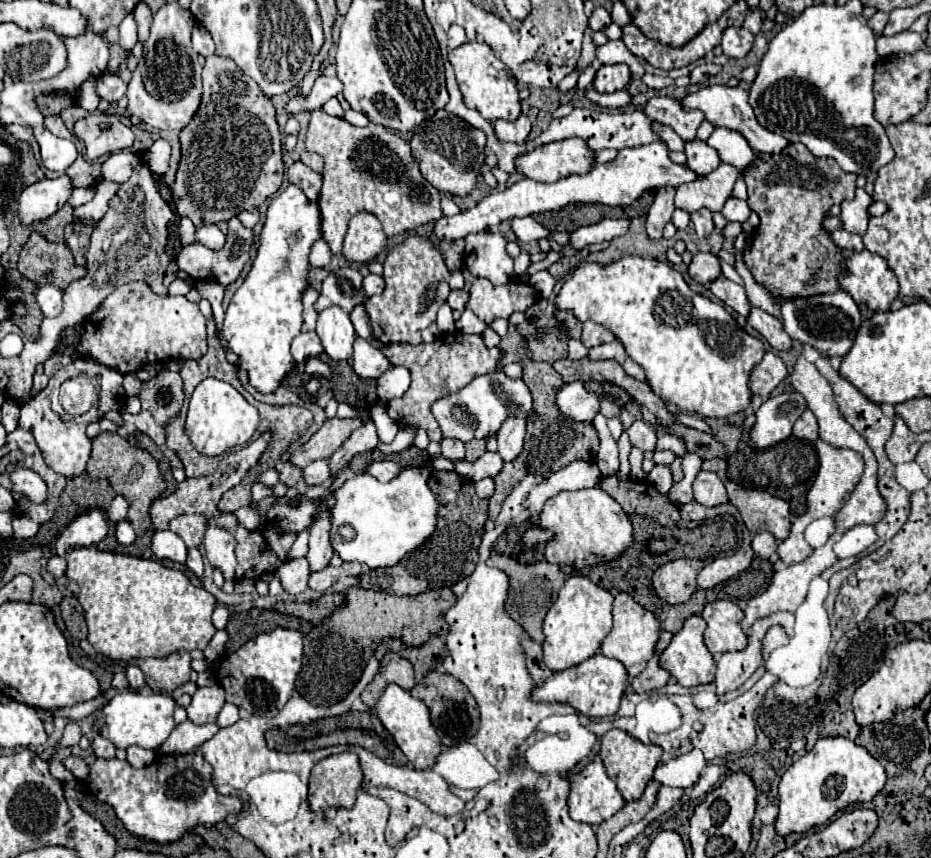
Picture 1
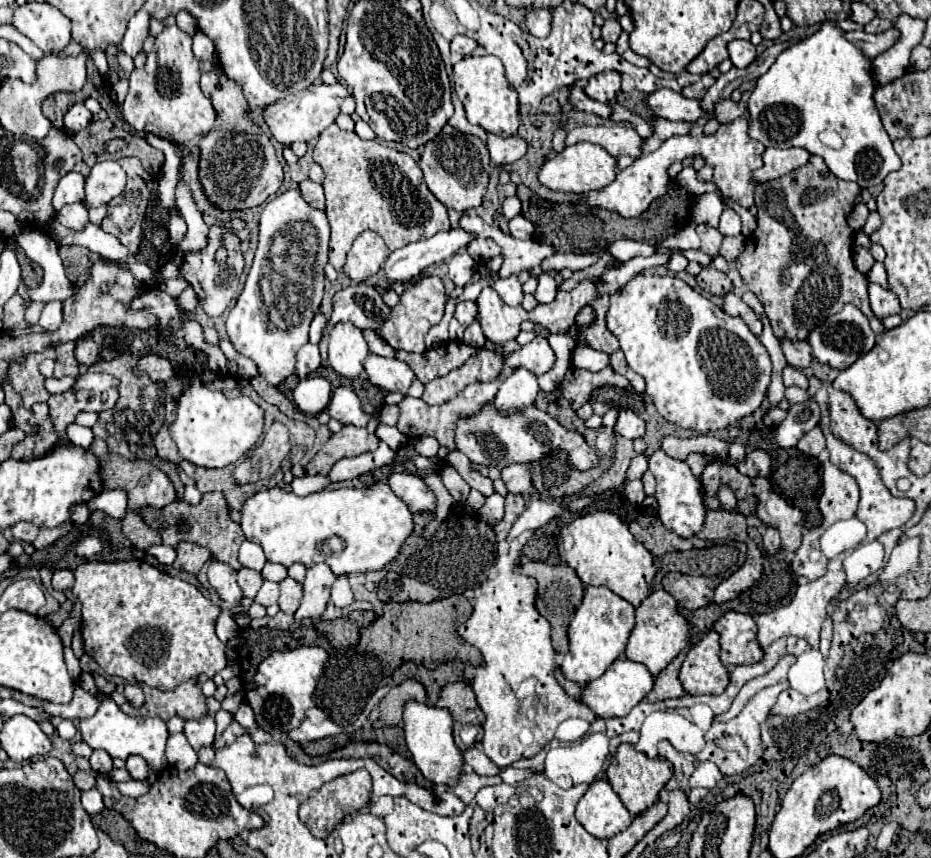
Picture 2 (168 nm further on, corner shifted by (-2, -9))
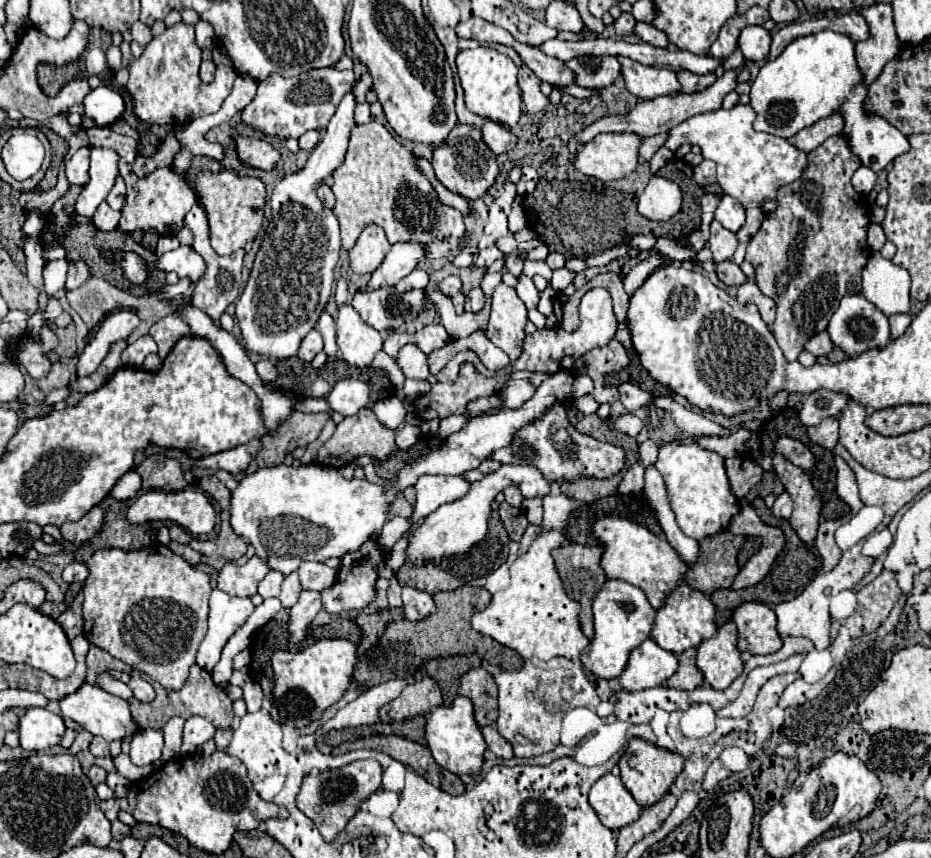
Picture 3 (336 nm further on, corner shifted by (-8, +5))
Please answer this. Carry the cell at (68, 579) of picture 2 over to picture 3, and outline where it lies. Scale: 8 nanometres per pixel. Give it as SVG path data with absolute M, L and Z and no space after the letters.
M71 562L65 570L63 570L63 580L65 582L85 582L87 578L87 566L83 562Z

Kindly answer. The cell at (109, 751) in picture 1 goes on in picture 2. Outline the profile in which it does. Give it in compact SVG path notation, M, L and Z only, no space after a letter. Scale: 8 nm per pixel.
M93 750L93 754L91 754L89 762L91 762L91 768L93 768L93 772L107 774L107 772L111 772L111 768L113 768L111 756L109 756L105 750Z

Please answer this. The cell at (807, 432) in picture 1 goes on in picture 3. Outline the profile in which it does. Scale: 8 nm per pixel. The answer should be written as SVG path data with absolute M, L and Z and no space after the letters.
M823 418L817 426L809 426L807 434L809 434L811 442L833 450L837 440L839 440L839 432L837 430L839 430L839 424L837 424L835 418Z

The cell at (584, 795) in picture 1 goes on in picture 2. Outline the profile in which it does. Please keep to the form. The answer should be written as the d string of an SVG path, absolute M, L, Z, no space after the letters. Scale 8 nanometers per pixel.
M597 780L589 786L585 796L579 800L575 814L581 826L599 840L623 832L633 822L629 810L607 780Z

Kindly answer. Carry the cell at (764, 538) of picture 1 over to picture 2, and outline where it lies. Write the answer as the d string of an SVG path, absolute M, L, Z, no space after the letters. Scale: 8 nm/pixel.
M771 526L765 528L765 534L763 534L763 546L767 548L769 554L773 554L773 552L779 550L779 542L781 542L779 530L777 530L777 528L771 528Z

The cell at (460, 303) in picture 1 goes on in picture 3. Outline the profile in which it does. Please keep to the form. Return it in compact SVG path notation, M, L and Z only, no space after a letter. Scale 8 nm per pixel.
M473 288L467 296L465 296L465 312L479 312L485 304L485 296L481 292L481 288Z

